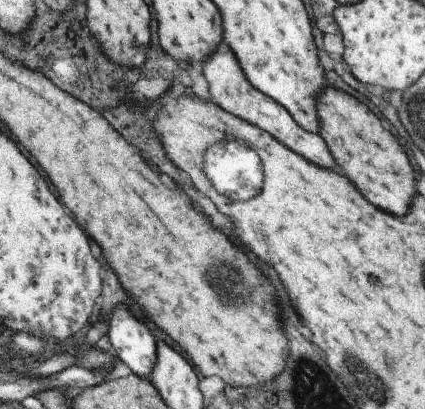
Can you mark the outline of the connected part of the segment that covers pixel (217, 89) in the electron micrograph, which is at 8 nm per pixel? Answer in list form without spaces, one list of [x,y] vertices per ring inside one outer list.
[[[222,43],[219,47],[202,62],[203,75],[207,80],[208,93],[216,100],[218,106],[226,112],[258,126],[259,129],[270,133],[275,139],[278,139],[284,146],[293,150],[296,154],[303,156],[306,160],[330,170],[334,168],[337,162],[331,155],[326,141],[318,134],[304,130],[293,118],[290,113],[279,105],[273,98],[254,88],[246,78],[242,67],[237,58],[233,55],[231,48]]]

